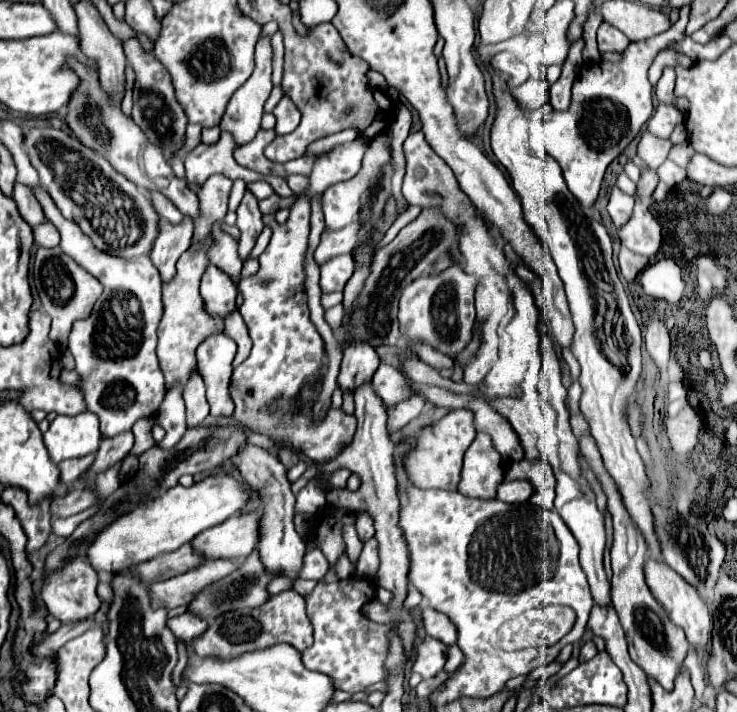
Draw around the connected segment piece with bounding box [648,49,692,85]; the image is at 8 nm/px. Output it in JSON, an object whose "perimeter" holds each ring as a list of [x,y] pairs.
{"perimeter":[[[662,49],[662,51],[656,55],[656,59],[654,59],[654,63],[652,63],[650,71],[648,71],[648,75],[650,75],[650,83],[656,85],[658,79],[662,77],[662,71],[664,71],[666,67],[676,69],[678,65],[682,65],[682,67],[690,67],[690,65],[692,65],[692,59],[690,59],[690,57],[684,57],[682,53],[674,51],[674,49]]]}

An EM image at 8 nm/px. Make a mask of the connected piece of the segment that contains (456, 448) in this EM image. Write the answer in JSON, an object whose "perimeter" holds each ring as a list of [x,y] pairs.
{"perimeter":[[[452,409],[440,421],[422,427],[402,461],[408,479],[412,479],[412,483],[422,489],[456,489],[464,453],[474,441],[474,435],[474,413],[468,409]]]}

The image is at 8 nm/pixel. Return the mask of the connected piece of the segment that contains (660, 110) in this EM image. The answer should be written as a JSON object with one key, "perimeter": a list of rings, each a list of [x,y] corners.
{"perimeter":[[[658,105],[654,115],[650,117],[648,121],[648,131],[654,133],[656,137],[662,137],[662,139],[668,139],[674,125],[682,121],[682,113],[676,109],[676,107],[668,107],[668,105]]]}

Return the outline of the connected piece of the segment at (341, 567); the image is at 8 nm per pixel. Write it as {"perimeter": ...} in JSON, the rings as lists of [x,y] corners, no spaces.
{"perimeter":[[[346,555],[340,557],[340,561],[336,563],[334,569],[336,569],[336,573],[338,573],[340,579],[348,579],[348,577],[352,577],[356,573],[356,567],[350,563],[350,559]]]}

